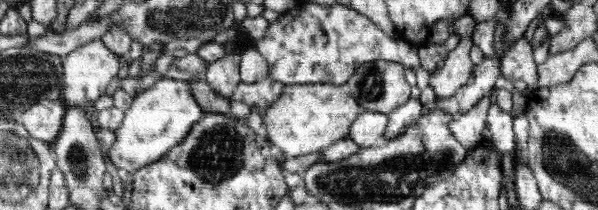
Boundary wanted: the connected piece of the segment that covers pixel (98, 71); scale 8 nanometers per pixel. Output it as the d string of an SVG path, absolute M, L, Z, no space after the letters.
M102 39L91 40L82 46L76 48L62 57L63 66L63 80L61 88L61 102L67 106L80 106L84 107L86 101L95 102L98 98L104 94L106 87L110 84L112 78L116 76L122 76L125 67L128 65L128 56L120 57L116 53L112 53Z

